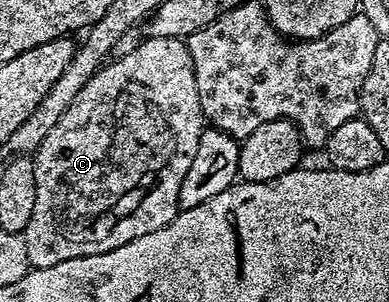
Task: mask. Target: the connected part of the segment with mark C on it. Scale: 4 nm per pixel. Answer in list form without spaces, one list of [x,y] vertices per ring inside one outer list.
[[[147,36],[140,39],[137,50],[133,50],[133,54],[115,56],[110,62],[104,63],[98,72],[92,74],[89,82],[81,86],[81,94],[73,98],[73,106],[69,106],[69,110],[61,114],[61,122],[57,122],[57,126],[49,130],[45,142],[41,142],[41,146],[34,153],[37,202],[33,202],[33,214],[29,218],[29,226],[22,232],[29,250],[31,267],[48,268],[57,266],[57,262],[69,262],[69,258],[81,258],[108,252],[117,246],[125,246],[125,242],[133,242],[133,238],[153,234],[153,230],[161,230],[166,224],[171,224],[175,215],[181,211],[179,207],[181,182],[185,182],[185,173],[189,171],[189,165],[193,163],[193,157],[197,154],[197,142],[201,142],[204,127],[205,121],[197,94],[193,58],[182,39]]]

